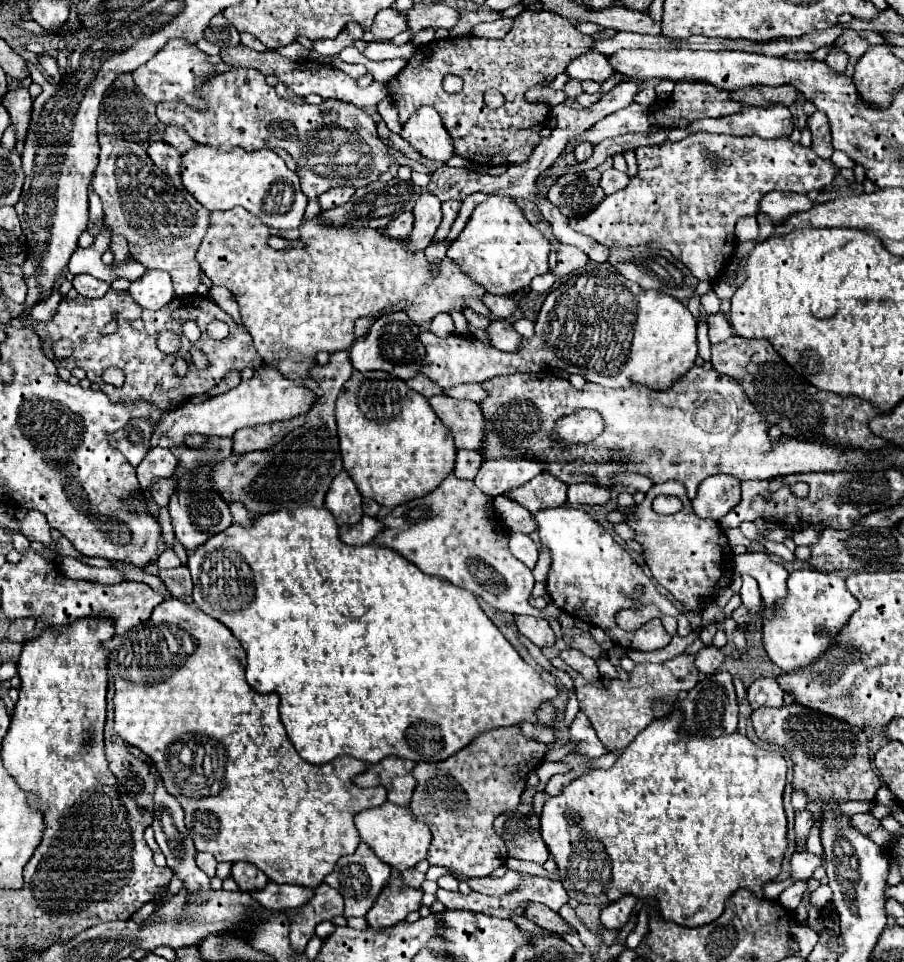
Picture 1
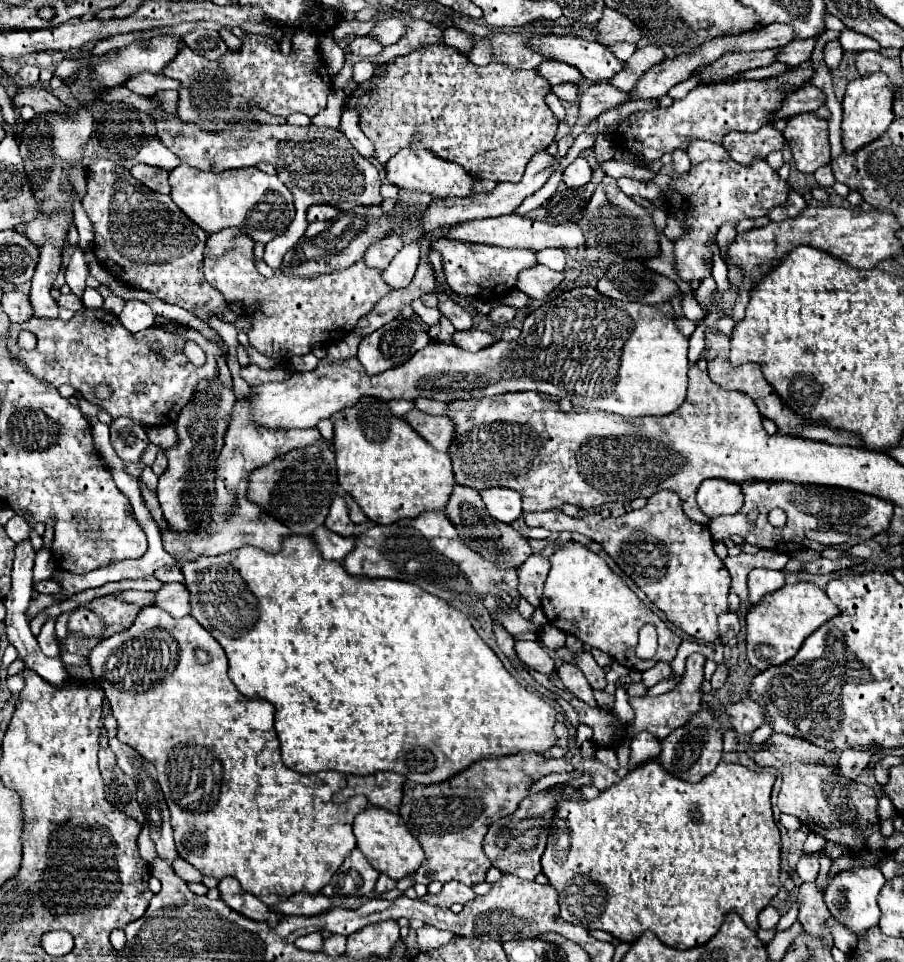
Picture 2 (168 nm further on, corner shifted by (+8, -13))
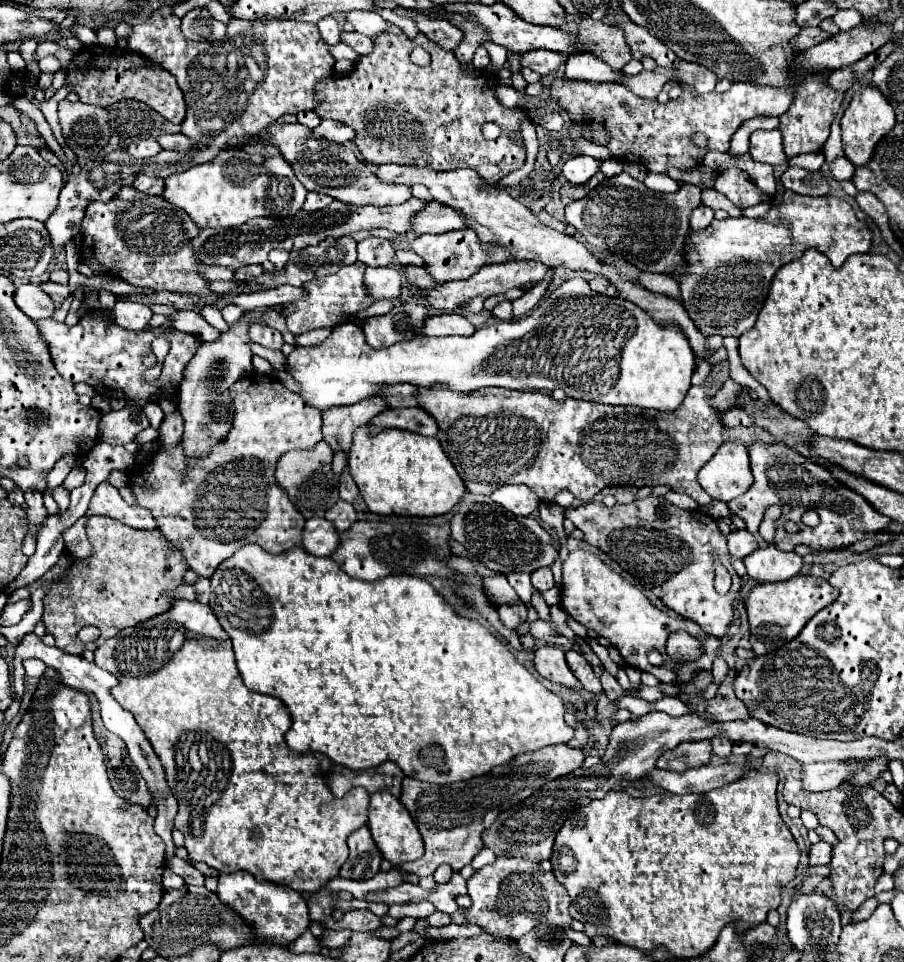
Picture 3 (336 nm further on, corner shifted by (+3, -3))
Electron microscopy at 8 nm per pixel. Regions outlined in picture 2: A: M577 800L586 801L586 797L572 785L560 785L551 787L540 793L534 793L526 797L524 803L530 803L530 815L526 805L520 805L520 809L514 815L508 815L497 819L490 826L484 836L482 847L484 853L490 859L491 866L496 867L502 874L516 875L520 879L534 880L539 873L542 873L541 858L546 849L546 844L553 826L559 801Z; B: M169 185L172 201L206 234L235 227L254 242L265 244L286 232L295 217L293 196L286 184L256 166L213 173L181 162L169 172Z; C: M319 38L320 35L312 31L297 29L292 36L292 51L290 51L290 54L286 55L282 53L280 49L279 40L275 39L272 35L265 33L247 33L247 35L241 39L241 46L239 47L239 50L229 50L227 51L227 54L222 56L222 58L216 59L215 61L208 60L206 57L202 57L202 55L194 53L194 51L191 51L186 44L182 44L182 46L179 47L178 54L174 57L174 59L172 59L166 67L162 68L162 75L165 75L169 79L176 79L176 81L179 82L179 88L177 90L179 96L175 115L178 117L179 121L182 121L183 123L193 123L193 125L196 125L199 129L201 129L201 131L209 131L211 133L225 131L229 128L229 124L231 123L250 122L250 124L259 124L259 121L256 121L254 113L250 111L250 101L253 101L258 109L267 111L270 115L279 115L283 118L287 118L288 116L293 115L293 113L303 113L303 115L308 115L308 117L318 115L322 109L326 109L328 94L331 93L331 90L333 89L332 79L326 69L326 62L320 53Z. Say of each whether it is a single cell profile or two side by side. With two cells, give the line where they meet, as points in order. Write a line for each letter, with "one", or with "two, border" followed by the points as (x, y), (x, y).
A: one
B: one
C: one

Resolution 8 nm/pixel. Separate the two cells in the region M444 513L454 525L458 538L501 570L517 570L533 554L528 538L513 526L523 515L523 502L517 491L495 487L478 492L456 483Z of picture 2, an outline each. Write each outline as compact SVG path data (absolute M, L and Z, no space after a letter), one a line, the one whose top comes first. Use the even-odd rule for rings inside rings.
M456 483L444 513L454 525L458 538L462 539L471 551L495 563L501 570L517 570L533 554L529 540L521 530L516 530L513 524L498 522L490 516L480 492L475 489Z
M495 487L480 492L480 495L490 516L498 522L511 525L523 515L523 502L517 491Z

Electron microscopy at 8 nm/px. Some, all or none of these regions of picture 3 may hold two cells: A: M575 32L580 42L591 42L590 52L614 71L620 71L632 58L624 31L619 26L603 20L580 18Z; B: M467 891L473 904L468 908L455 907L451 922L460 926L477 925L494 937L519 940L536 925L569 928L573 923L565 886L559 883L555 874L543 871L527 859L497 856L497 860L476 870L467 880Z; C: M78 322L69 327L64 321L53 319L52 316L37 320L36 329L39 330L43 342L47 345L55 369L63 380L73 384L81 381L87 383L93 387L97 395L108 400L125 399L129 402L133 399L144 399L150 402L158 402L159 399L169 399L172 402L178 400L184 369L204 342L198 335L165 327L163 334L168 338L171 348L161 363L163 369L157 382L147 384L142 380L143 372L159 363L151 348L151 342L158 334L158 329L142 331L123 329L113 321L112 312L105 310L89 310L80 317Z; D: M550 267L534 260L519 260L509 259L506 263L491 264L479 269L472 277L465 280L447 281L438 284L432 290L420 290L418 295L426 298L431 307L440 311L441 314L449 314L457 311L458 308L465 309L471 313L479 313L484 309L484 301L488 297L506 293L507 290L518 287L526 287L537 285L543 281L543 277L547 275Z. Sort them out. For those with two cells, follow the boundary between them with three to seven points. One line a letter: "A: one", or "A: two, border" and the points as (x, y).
A: one
B: one
C: one
D: one

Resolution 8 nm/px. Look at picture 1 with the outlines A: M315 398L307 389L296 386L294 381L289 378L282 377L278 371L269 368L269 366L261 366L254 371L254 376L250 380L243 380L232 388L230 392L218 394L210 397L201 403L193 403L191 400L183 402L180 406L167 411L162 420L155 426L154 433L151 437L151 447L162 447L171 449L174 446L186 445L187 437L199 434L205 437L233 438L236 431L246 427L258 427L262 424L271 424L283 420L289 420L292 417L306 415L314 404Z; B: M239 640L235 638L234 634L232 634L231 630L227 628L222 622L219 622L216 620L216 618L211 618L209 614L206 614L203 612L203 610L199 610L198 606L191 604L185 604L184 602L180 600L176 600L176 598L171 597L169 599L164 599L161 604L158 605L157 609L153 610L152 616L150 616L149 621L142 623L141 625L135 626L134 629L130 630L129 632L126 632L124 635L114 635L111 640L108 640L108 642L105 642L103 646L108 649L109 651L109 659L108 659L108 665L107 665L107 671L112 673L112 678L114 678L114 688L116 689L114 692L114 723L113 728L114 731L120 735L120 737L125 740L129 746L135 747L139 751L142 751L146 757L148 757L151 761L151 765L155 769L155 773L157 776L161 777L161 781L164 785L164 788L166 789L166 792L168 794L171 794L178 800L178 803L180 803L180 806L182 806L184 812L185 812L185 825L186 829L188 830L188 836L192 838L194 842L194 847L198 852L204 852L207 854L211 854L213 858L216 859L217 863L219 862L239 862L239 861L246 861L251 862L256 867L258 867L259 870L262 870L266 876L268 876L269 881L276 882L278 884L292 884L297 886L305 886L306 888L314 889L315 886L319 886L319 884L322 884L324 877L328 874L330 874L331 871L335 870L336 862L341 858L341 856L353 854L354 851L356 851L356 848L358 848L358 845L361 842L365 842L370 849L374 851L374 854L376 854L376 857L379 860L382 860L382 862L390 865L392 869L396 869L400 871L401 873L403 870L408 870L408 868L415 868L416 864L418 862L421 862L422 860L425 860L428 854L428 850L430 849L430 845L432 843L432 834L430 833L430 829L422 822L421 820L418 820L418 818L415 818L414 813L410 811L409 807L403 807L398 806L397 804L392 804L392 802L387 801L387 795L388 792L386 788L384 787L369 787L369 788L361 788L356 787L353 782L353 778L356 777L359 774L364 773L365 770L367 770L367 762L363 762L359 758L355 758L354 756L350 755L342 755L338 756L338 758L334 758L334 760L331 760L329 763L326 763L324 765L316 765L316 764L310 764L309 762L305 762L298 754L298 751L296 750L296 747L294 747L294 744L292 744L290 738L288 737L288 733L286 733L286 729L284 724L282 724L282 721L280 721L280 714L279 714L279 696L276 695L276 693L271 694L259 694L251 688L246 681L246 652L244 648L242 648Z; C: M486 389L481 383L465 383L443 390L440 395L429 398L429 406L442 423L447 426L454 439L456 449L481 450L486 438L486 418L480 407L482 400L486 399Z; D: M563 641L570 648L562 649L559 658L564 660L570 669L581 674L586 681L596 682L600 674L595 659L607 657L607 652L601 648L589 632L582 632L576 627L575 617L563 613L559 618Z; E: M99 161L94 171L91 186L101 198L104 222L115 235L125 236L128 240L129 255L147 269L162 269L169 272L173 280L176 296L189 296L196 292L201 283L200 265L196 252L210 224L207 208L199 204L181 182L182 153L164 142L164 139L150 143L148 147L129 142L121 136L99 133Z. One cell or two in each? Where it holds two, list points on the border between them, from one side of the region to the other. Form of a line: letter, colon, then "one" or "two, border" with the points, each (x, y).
A: one
B: two, border (386, 801), (377, 806), (364, 808), (354, 817), (354, 825), (361, 840)
C: two, border (442, 393), (458, 399), (470, 399), (478, 403)
D: two, border (570, 648), (574, 647), (594, 659)
E: two, border (147, 147), (146, 153), (151, 160), (167, 176), (180, 180)

